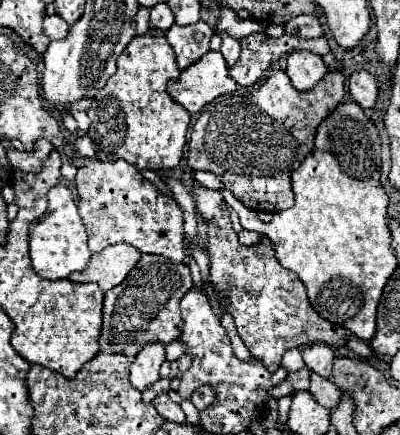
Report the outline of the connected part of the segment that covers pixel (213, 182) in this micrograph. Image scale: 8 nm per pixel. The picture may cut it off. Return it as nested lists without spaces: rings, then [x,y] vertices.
[[[196,171],[196,173],[194,173],[194,179],[196,179],[200,185],[208,187],[208,189],[216,189],[216,191],[222,191],[222,189],[224,189],[224,183],[222,183],[216,175],[212,175],[212,173]]]

